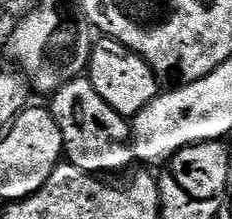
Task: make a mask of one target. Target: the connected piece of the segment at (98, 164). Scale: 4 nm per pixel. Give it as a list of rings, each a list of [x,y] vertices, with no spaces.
[[[87,77],[73,79],[60,87],[51,97],[51,110],[63,133],[68,162],[90,173],[128,172],[134,166],[132,126],[128,118],[107,105]]]

